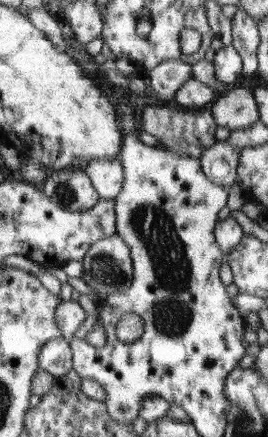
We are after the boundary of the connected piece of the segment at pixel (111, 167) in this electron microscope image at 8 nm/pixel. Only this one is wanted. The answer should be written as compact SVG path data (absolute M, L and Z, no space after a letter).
M92 160L86 172L101 199L115 201L123 191L125 167L121 160Z

